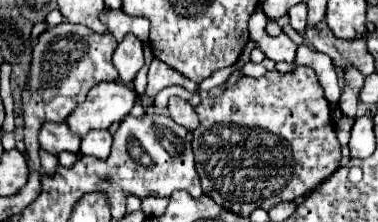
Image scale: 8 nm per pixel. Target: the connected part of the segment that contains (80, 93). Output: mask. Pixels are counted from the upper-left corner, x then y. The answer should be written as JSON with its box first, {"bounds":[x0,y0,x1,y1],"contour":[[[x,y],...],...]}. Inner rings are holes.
{"bounds":[23,22,119,170],"contour":[[[63,22],[55,28],[49,28],[39,36],[39,42],[33,48],[33,66],[31,80],[23,92],[23,110],[25,110],[25,148],[29,156],[29,170],[41,170],[39,162],[39,128],[43,122],[65,122],[67,116],[83,104],[87,92],[99,82],[115,82],[119,74],[111,62],[111,56],[117,48],[117,40],[105,32],[95,34],[87,26]]]}

